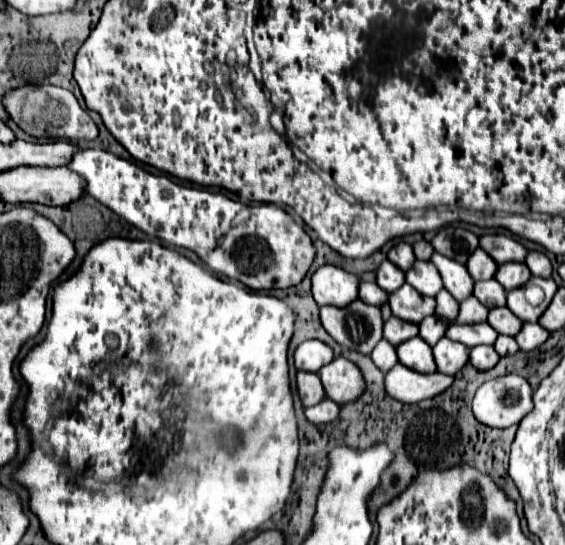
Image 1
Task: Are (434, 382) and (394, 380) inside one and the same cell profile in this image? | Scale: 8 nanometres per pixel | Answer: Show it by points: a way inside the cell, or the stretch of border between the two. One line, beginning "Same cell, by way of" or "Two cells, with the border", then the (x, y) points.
Same cell, by way of (414, 379)

